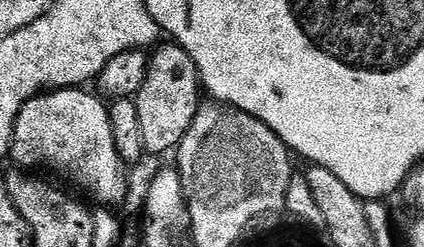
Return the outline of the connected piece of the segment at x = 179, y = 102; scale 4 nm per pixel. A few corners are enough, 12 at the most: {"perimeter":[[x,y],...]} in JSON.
{"perimeter":[[177,42],[152,52],[135,97],[150,156],[176,152],[203,106]]}

